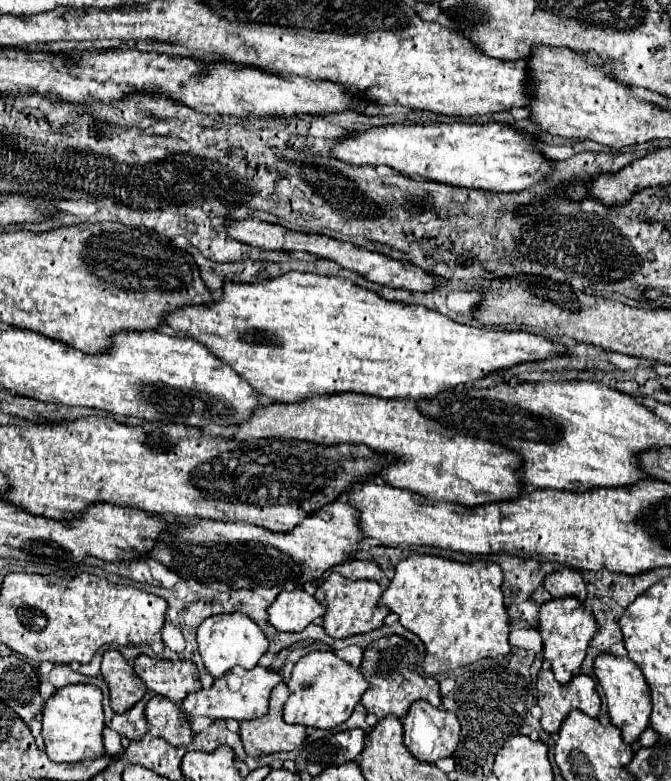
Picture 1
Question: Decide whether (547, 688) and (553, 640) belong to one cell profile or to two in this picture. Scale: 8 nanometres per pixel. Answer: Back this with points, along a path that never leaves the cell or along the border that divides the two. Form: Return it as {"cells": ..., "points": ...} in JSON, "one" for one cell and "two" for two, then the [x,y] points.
{"cells":"two","points":[[547,666],[554,672],[556,681],[562,685],[569,683],[570,679],[572,679],[572,677],[575,674],[578,674],[579,672]]}

